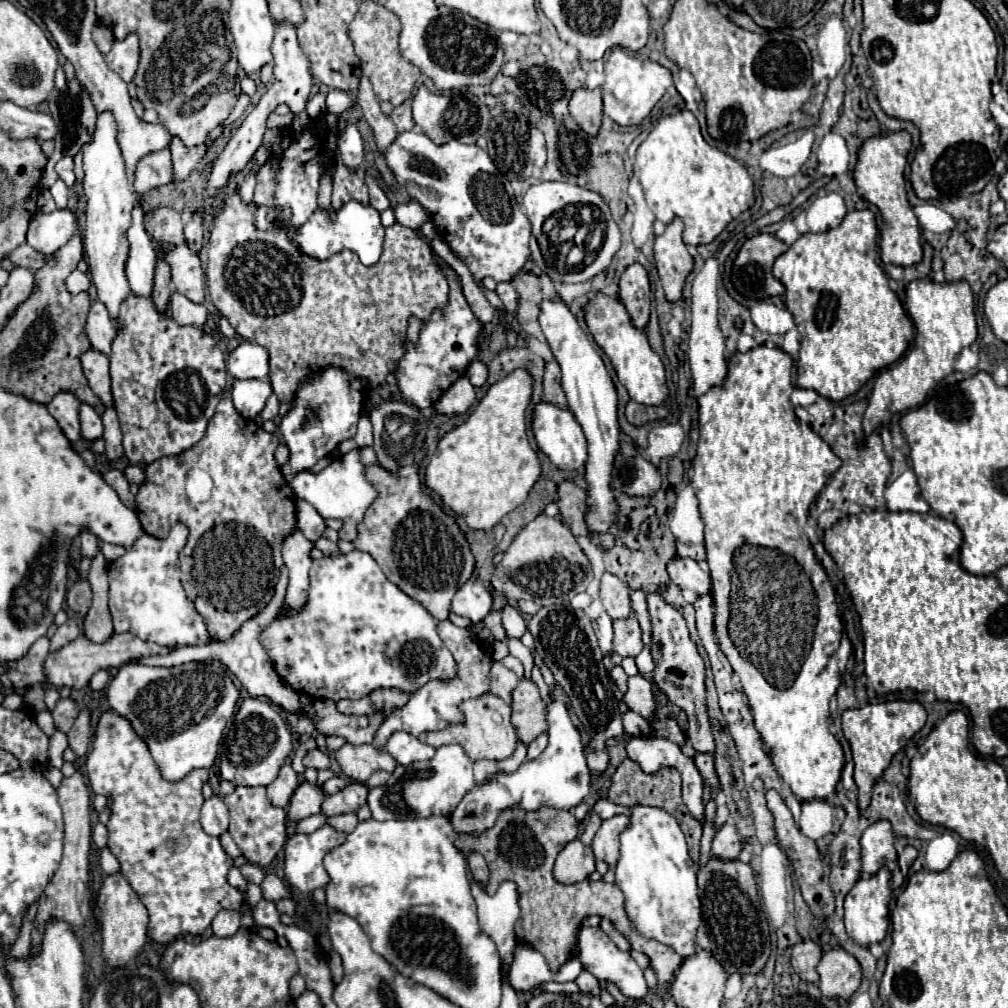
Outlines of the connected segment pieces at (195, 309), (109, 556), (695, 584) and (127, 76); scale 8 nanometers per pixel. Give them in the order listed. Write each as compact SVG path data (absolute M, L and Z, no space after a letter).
M173 293L171 295L171 317L175 319L177 325L193 325L201 329L207 321L207 309L205 305L193 303L185 299L183 295Z
M103 543L103 545L101 545L101 553L103 553L103 555L105 555L105 559L111 563L111 561L119 559L119 557L125 553L125 549L123 549L123 547L119 547L119 545Z
M673 559L673 563L667 565L667 573L671 581L681 589L691 589L697 595L707 595L711 591L709 573L703 571L693 559Z
M129 35L125 41L115 41L113 49L105 55L105 61L111 71L115 71L125 83L133 81L133 75L139 65L139 39Z

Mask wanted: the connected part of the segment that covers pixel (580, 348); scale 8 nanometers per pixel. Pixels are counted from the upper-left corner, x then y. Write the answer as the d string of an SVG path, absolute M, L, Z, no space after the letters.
M543 299L541 313L539 313L539 325L543 329L543 335L561 367L561 385L567 399L567 405L571 413L575 415L577 423L581 425L587 443L589 443L589 457L585 463L585 479L589 483L589 497L587 507L589 513L585 515L585 521L589 529L593 531L593 539L599 541L601 549L607 549L613 545L613 535L607 533L607 529L617 519L617 503L615 495L611 491L611 469L613 459L619 451L619 423L617 423L617 393L613 387L613 381L605 369L603 359L593 349L589 337L579 327L575 315L569 311L567 303L557 299Z

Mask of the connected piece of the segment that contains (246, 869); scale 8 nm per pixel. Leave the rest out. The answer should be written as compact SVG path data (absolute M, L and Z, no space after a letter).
M245 863L245 865L241 865L239 869L241 869L243 877L245 877L249 883L261 885L261 881L263 881L263 877L265 877L265 873L263 873L261 867L257 867L257 865L253 865L253 863Z

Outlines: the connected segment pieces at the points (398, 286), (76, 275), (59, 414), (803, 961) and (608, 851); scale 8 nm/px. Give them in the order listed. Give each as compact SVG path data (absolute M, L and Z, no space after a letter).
M233 191L231 195L227 195L223 199L223 207L213 215L213 227L211 227L211 237L209 237L209 253L207 253L207 287L211 293L211 301L213 305L219 309L219 313L223 317L229 319L229 323L233 325L233 329L247 341L257 343L261 347L269 349L269 357L271 357L271 371L269 371L269 381L273 387L273 393L279 397L279 401L291 401L299 389L299 383L303 381L305 375L317 371L317 369L325 369L325 367L339 367L343 371L347 371L353 377L367 377L371 381L373 387L379 387L385 383L387 373L395 371L397 367L397 359L401 359L401 355L405 353L403 347L403 339L405 339L405 331L407 331L407 321L409 317L417 317L417 319L427 319L429 313L435 307L443 307L447 303L447 293L449 293L449 285L447 279L437 271L437 263L431 255L431 247L425 239L421 239L413 229L407 229L399 223L391 225L385 229L385 241L383 241L383 255L381 259L371 265L365 267L359 263L357 255L353 255L351 251L339 251L335 255L331 255L329 259L315 259L305 255L303 251L299 251L287 237L285 231L281 229L267 229L267 231L259 231L255 225L255 213L257 213L257 203L245 203L239 195L239 191Z
M75 269L75 271L67 277L65 285L67 285L67 291L69 291L69 293L79 293L79 291L87 291L87 287L91 285L91 281L89 281L89 277L87 277L85 273L81 273L81 271Z
M71 391L57 393L53 397L53 401L47 405L49 413L57 419L57 423L65 431L65 437L71 443L75 443L81 437L81 431L79 431L79 405L81 405L81 401Z
M801 941L793 947L791 951L791 963L795 973L807 981L807 983L817 983L819 975L817 975L817 963L821 961L821 947L817 947L813 941Z
M615 815L601 823L601 829L597 831L593 839L593 853L595 859L605 861L609 867L615 867L621 853L619 853L619 833L629 827L629 817Z

